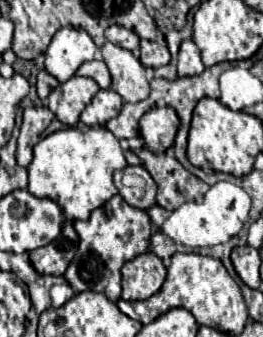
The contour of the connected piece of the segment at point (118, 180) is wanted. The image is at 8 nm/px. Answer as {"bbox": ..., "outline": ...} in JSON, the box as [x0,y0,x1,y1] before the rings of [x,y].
{"bbox":[113,166,157,210],"outline":[[[127,166],[125,170],[119,170],[113,178],[119,194],[129,206],[147,210],[155,204],[157,184],[143,166]]]}

